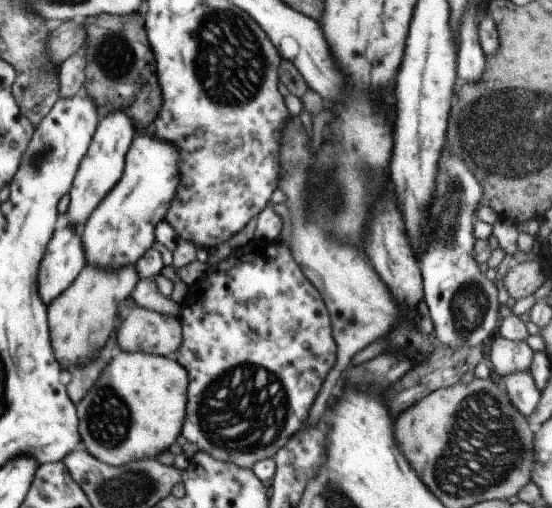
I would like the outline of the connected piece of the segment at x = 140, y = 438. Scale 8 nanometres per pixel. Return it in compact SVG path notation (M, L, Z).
M120 350L77 406L86 451L114 467L165 452L181 434L187 389L188 372L178 362L162 355Z

